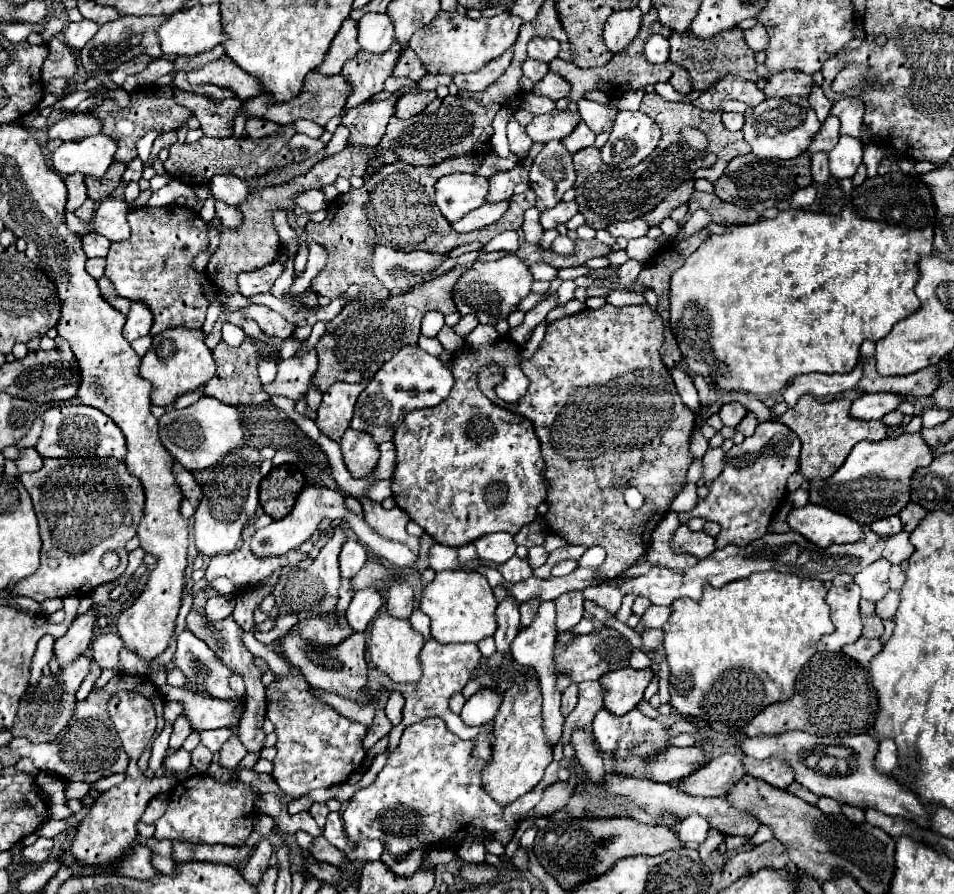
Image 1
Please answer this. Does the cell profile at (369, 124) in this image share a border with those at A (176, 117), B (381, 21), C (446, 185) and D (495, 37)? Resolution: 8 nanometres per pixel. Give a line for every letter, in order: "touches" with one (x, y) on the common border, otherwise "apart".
A: apart
B: apart
C: apart
D: apart

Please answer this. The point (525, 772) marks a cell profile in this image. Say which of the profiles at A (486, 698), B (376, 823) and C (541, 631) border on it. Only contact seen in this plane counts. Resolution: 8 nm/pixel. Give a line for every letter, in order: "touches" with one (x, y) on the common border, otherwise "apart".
A: touches (498, 708)
B: touches (517, 797)
C: touches (542, 714)

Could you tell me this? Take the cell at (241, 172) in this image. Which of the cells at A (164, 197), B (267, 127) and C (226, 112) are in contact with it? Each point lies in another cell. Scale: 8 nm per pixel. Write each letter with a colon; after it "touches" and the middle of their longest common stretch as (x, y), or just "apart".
A: touches (183, 182)
B: touches (265, 136)
C: touches (218, 138)

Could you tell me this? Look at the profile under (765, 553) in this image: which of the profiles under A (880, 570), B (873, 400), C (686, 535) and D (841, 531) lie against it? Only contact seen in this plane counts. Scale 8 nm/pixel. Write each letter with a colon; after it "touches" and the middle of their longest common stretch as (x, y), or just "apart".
A: touches (875, 561)
B: apart
C: touches (707, 555)
D: touches (831, 543)

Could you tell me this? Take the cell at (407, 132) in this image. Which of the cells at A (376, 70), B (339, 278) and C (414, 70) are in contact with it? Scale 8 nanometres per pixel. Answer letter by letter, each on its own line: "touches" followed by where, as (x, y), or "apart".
A: apart
B: touches (437, 163)
C: apart

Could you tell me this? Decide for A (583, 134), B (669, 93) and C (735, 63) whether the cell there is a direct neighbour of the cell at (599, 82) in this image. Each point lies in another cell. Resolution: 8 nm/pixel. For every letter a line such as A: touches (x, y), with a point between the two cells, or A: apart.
A: apart
B: touches (672, 87)
C: touches (685, 70)

